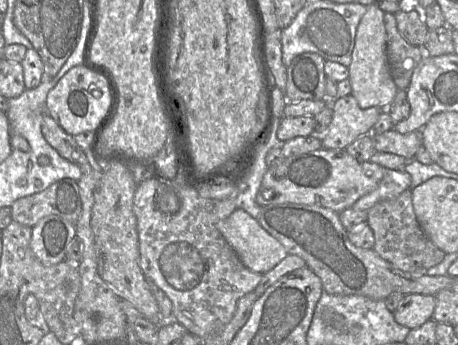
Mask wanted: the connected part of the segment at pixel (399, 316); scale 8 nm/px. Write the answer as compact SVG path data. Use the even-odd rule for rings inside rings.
M404 295L393 312L395 322L401 326L415 329L432 319L436 306L436 298L432 295Z

